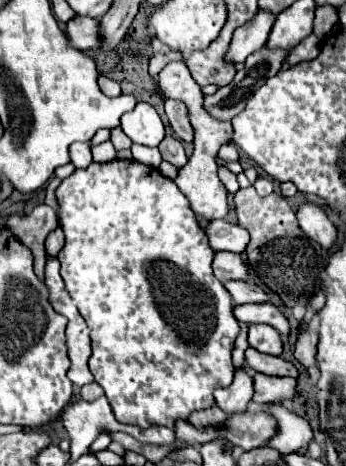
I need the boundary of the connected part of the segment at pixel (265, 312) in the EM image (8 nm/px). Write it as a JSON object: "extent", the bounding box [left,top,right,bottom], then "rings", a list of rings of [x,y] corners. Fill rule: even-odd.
{"extent":[233,303,289,337],"rings":[[[247,303],[247,305],[235,305],[233,307],[233,315],[237,317],[237,321],[241,323],[267,323],[271,327],[275,327],[281,337],[289,335],[289,323],[283,317],[283,313],[271,305],[271,303]]]}

